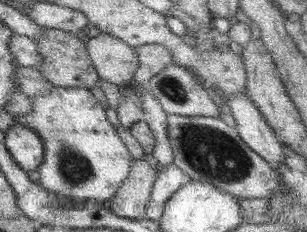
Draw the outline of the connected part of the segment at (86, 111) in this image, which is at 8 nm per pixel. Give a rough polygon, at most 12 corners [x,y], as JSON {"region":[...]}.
{"region":[[86,88],[32,96],[40,185],[108,204],[134,159]]}

